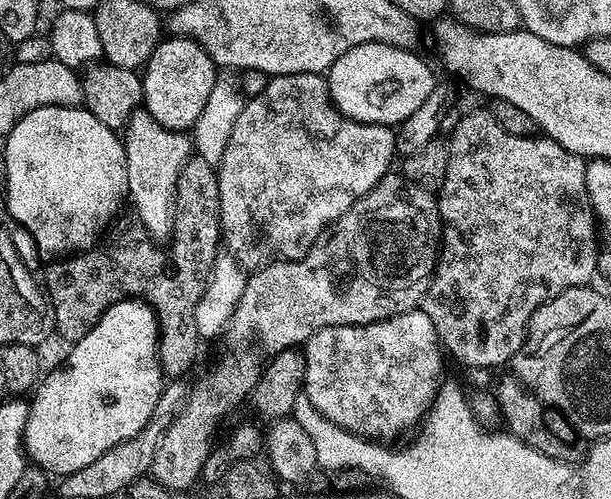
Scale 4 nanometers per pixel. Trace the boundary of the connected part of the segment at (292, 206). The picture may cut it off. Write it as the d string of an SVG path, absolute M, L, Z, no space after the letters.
M293 72L290 75L271 77L264 91L251 99L249 97L243 110L238 114L238 122L234 122L232 138L226 148L226 154L218 165L220 178L220 226L223 239L229 244L231 255L245 265L260 266L277 258L295 260L308 251L310 245L320 237L329 224L334 223L358 198L370 191L383 176L393 171L392 159L398 156L396 149L397 133L386 124L363 124L343 116L332 101L327 79L317 72Z

